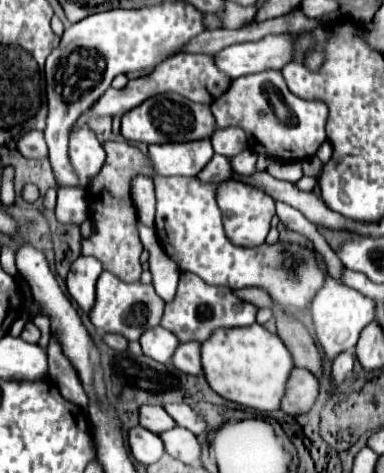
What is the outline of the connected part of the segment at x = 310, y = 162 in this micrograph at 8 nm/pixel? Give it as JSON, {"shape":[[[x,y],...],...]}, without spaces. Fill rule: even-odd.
{"shape":[[[319,157],[305,159],[305,161],[301,161],[301,165],[305,169],[305,175],[309,175],[309,177],[317,177],[321,173],[321,167],[323,167],[323,163],[319,161]]]}

